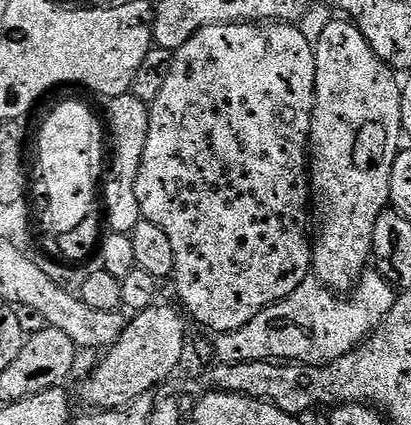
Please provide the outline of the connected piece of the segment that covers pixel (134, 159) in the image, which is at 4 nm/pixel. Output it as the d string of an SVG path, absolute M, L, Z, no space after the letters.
M134 93L115 95L109 100L104 114L108 139L114 142L114 160L110 163L110 176L106 188L101 188L100 199L106 202L106 223L110 231L129 235L143 219L140 201L136 201L136 177L140 173L140 161L144 157L144 145L148 141L150 109L147 100L137 99Z

